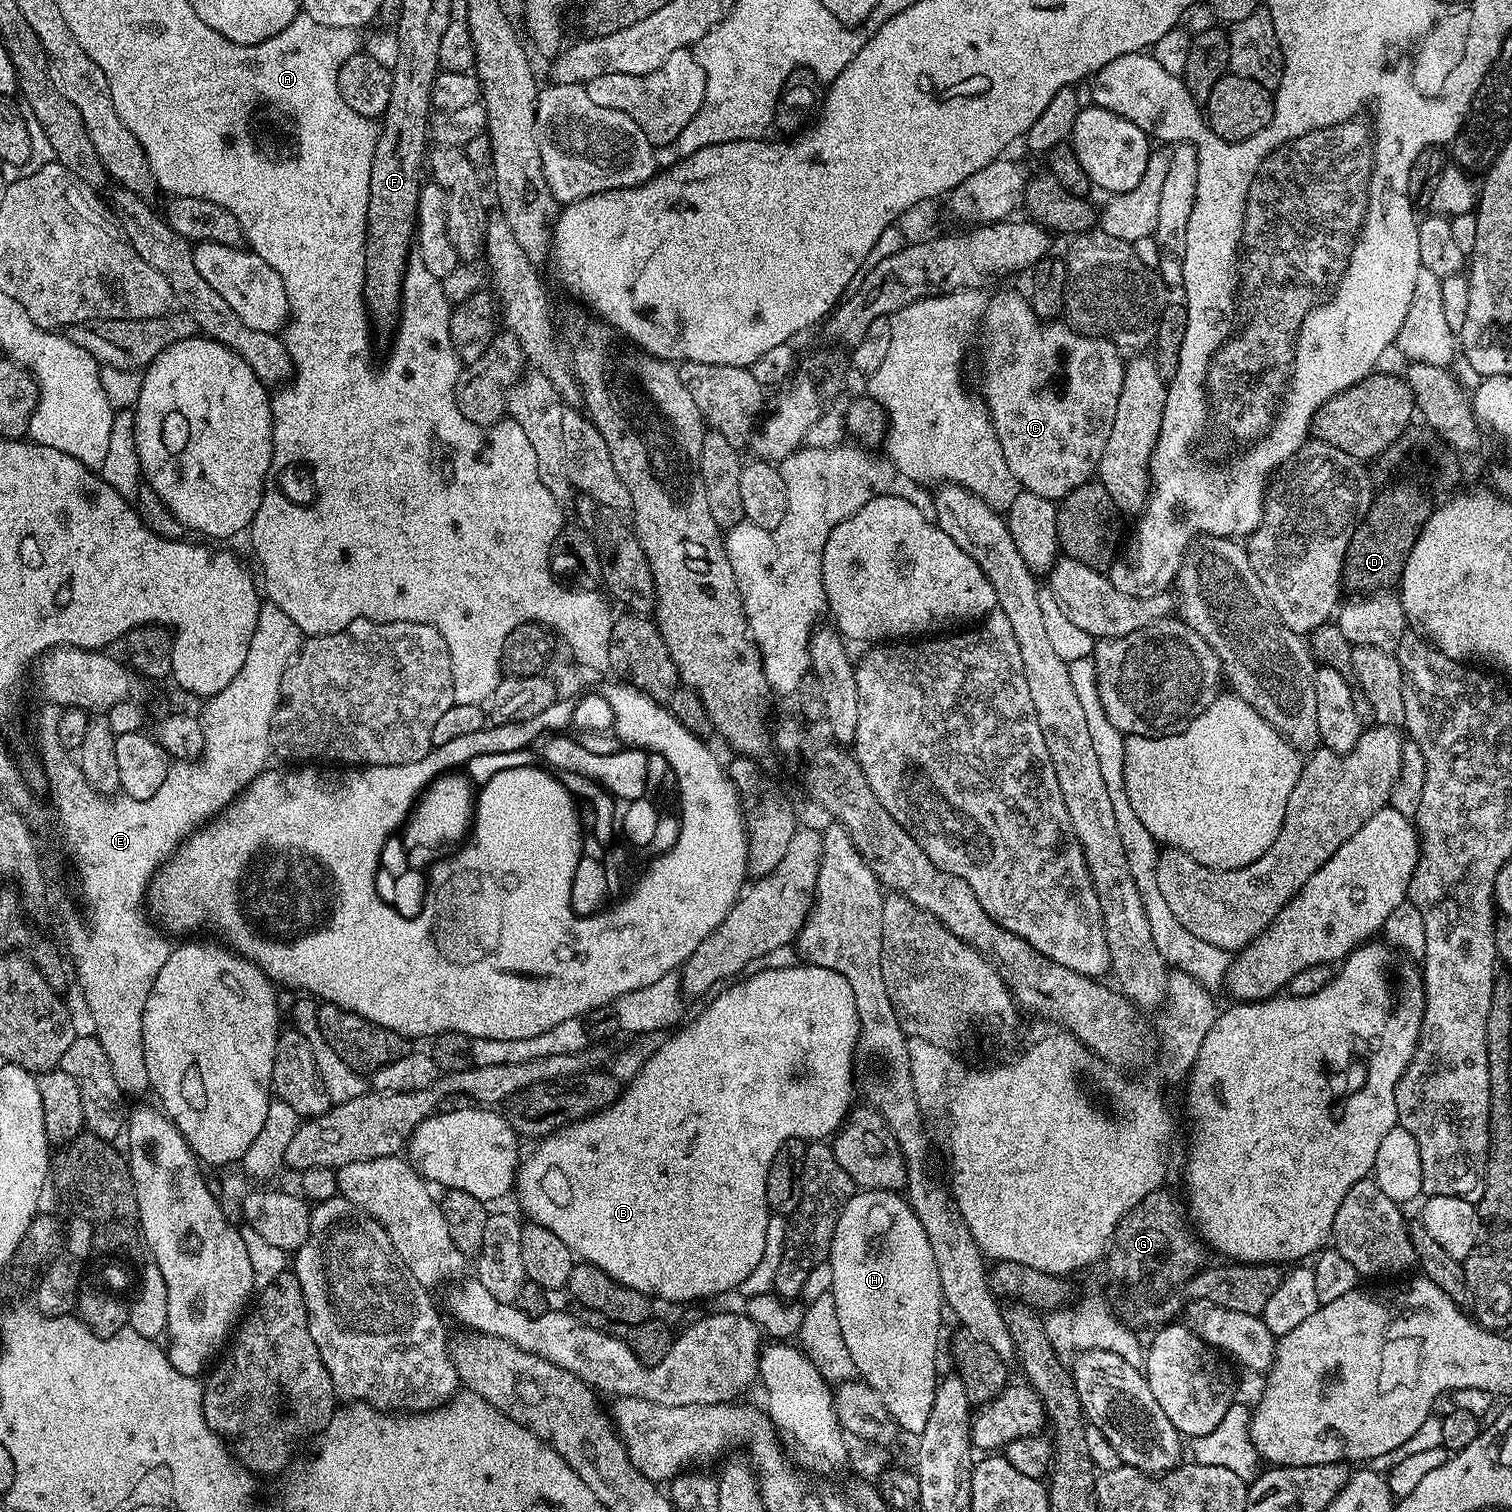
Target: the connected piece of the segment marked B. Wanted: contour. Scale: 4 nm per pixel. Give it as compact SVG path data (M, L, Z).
M796 962L793 968L764 968L753 976L747 976L743 977L745 980L741 984L732 982L725 987L729 987L725 992L717 991L711 997L713 1000L685 1028L678 1029L676 1036L669 1035L664 1045L646 1060L640 1073L627 1081L620 1098L612 1103L611 1108L594 1112L583 1120L575 1120L559 1132L543 1137L537 1143L540 1145L529 1156L527 1153L523 1157L516 1173L514 1197L531 1223L546 1226L546 1230L558 1234L573 1257L585 1264L598 1266L598 1270L610 1274L610 1278L639 1292L647 1292L657 1301L688 1304L691 1300L720 1296L746 1283L750 1274L763 1265L760 1263L764 1260L764 1251L770 1245L766 1178L770 1174L770 1162L774 1162L774 1154L778 1154L778 1146L787 1140L816 1142L831 1137L840 1131L854 1104L854 1057L860 1023L850 982L834 970L807 962Z

